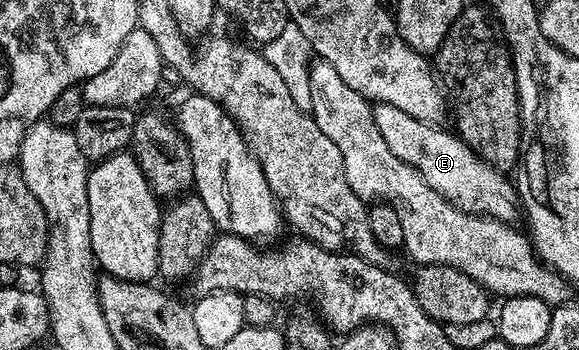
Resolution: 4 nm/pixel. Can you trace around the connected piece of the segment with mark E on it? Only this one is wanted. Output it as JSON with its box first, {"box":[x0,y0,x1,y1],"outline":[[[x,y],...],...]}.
{"box":[372,104,522,222],"outline":[[[377,104],[372,110],[374,123],[378,125],[378,135],[382,135],[386,147],[402,159],[442,199],[446,199],[454,207],[479,217],[493,217],[496,221],[515,222],[522,213],[520,194],[511,180],[507,181],[501,170],[488,165],[477,157],[467,143],[461,141],[455,132],[440,129],[439,124],[431,121],[419,121],[414,115],[406,115],[406,111],[398,111],[398,107]]]}

